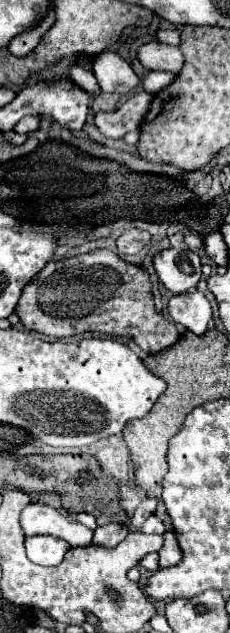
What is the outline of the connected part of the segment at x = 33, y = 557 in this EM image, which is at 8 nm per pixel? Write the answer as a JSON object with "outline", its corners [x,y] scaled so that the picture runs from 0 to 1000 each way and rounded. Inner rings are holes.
{"outline":[[[152,845],[109,852],[117,861],[117,880],[126,886],[187,893],[187,896],[239,896],[274,886],[274,877],[300,870],[300,861],[248,848],[213,845]]]}

